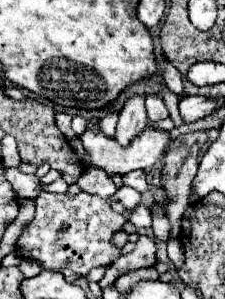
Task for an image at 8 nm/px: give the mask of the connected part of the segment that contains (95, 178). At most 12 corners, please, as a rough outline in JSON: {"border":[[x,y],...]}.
{"border":[[101,167],[85,169],[77,185],[123,213],[125,207],[111,199],[117,185]]}

